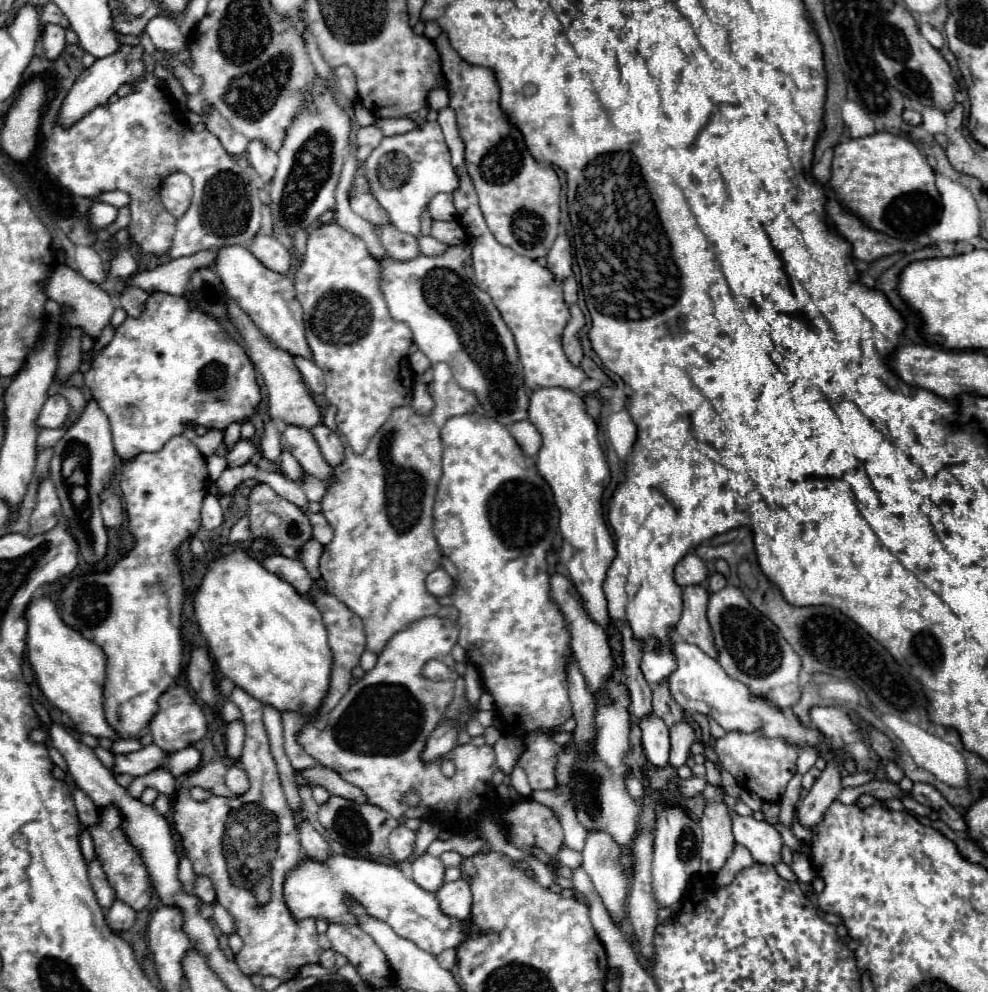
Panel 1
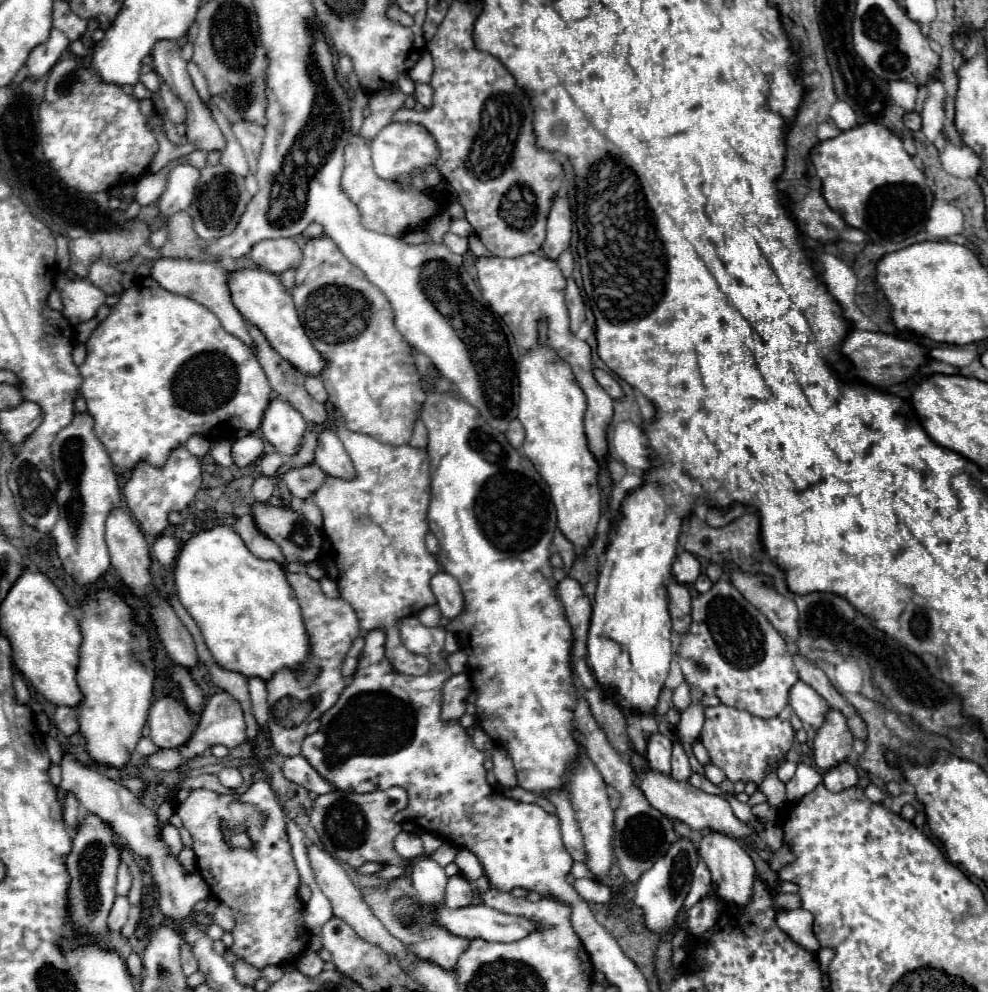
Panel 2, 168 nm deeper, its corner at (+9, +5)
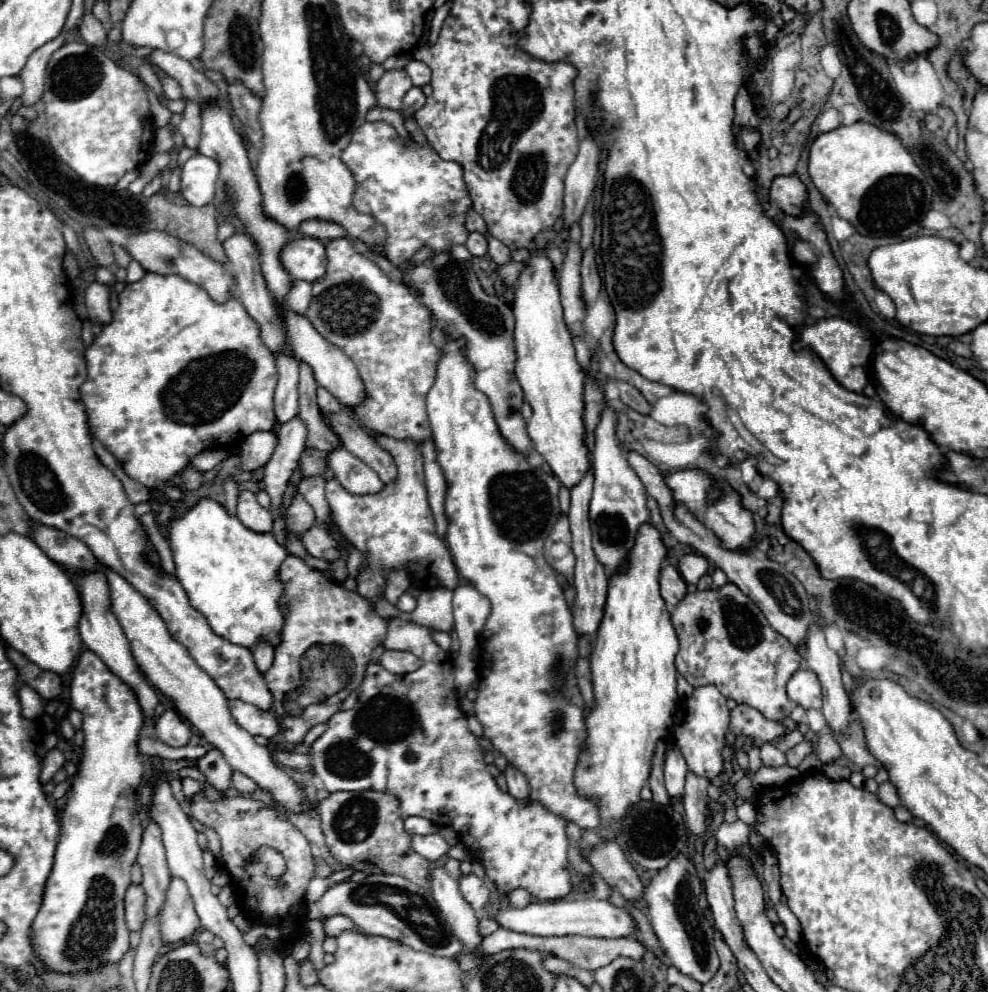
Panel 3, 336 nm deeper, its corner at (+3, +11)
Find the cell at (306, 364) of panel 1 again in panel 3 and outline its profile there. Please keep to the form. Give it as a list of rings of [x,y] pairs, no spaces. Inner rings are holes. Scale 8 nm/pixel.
[[[319,387],[317,389],[317,401],[319,401],[319,407],[323,411],[323,415],[327,413],[333,413],[333,411],[341,411],[341,403],[335,399],[335,395],[331,395],[325,387]]]

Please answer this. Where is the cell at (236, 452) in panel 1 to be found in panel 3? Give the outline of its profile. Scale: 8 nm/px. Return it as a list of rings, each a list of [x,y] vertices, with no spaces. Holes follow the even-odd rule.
[[[251,433],[241,443],[241,469],[243,471],[255,471],[267,463],[267,459],[273,455],[273,449],[277,445],[275,433]]]

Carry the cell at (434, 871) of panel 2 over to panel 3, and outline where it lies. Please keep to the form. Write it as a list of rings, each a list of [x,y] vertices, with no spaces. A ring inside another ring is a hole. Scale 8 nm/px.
[[[435,867],[431,869],[429,875],[431,883],[431,895],[435,903],[439,905],[443,917],[451,923],[453,933],[463,941],[463,959],[461,959],[461,969],[469,971],[471,967],[477,965],[477,957],[471,955],[471,951],[481,943],[481,935],[477,931],[477,915],[471,909],[471,905],[463,899],[459,891],[459,881],[451,877],[445,867]]]

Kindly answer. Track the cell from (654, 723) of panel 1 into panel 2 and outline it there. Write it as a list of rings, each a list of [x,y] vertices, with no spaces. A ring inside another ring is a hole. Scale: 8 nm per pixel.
[[[655,733],[649,739],[647,753],[645,753],[645,757],[649,761],[649,767],[657,773],[669,775],[671,773],[671,749],[673,749],[673,743],[665,735]]]

